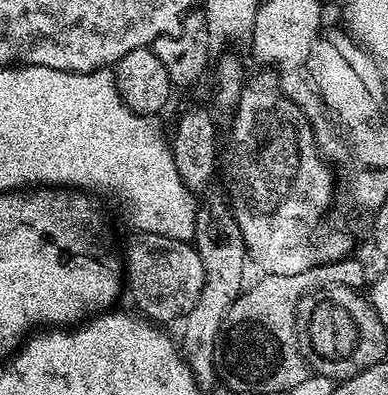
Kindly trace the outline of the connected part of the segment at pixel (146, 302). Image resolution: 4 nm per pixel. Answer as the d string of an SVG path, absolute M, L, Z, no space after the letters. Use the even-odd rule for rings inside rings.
M156 233L131 234L124 255L124 287L145 318L158 325L167 325L173 319L185 317L204 289L204 264L193 242L173 239Z

